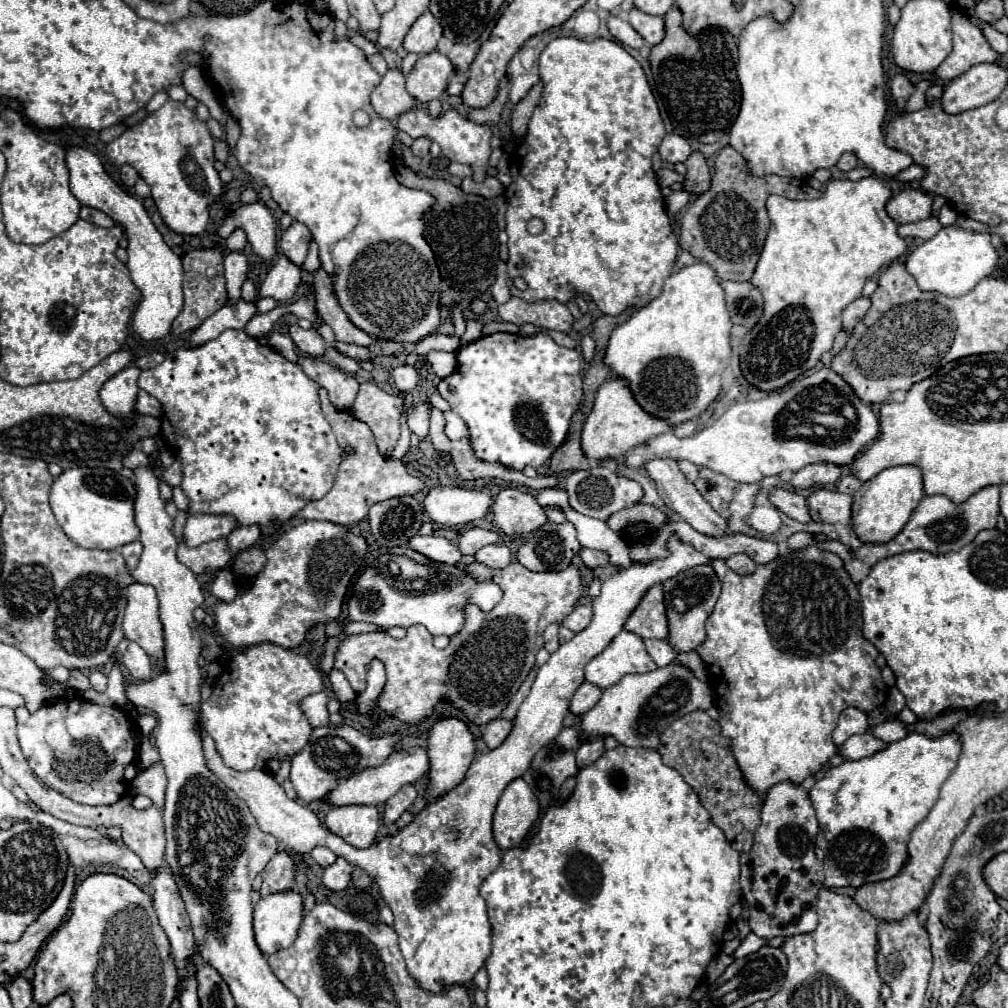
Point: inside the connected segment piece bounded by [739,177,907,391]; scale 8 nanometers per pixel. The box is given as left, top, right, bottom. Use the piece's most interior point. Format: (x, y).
(818, 254)

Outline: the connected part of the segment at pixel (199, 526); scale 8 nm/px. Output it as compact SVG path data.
M189 515L183 529L183 543L187 547L199 547L201 543L209 543L209 541L229 535L233 529L235 529L235 523L227 515Z

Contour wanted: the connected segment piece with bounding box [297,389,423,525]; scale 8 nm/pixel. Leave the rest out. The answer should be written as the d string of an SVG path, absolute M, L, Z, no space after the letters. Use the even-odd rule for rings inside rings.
M319 389L319 397L321 397L321 403L323 403L323 413L325 413L327 421L331 423L339 445L341 447L351 445L355 449L355 455L343 453L343 461L341 461L341 467L337 471L337 479L335 479L333 489L323 499L307 503L297 513L297 517L325 519L325 521L339 523L339 525L351 525L351 523L361 521L367 515L367 511L373 503L379 503L379 501L385 501L385 499L391 499L391 497L413 495L419 489L423 489L423 483L417 477L411 477L407 473L403 461L387 461L379 455L377 445L375 445L375 437L369 431L369 427L365 427L365 423L353 419L347 411L335 409L327 399L325 389Z

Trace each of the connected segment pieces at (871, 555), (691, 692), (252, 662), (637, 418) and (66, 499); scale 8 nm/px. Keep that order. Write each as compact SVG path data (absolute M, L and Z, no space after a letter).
M983 487L975 495L971 495L965 503L955 505L943 495L925 495L917 509L913 511L911 519L903 527L903 531L891 539L889 543L879 545L861 545L859 551L855 551L857 559L861 559L867 565L875 565L881 559L905 553L905 551L929 551L933 555L945 555L951 551L959 551L961 547L969 545L981 531L995 529L999 517L999 487Z
M671 663L663 669L625 675L619 683L605 689L597 705L581 717L581 731L587 739L611 735L619 745L625 747L659 747L659 733L663 733L673 721L693 711L707 711L713 707L715 693L707 683L701 683L687 667Z
M259 643L225 665L213 695L201 705L201 719L227 767L237 771L263 769L269 759L285 759L305 747L313 727L301 713L299 701L323 691L323 687L321 671L307 657L273 643Z
M609 379L599 387L595 395L595 405L587 415L581 433L581 449L587 459L619 461L631 447L667 431L671 431L671 427L665 427L661 419L649 419L649 415L645 415L641 407L637 407L637 401L633 399L633 395L629 395L629 389L625 387L625 379Z
M73 467L63 471L51 485L49 505L65 535L87 549L119 549L139 537L133 519L133 481L111 469Z

